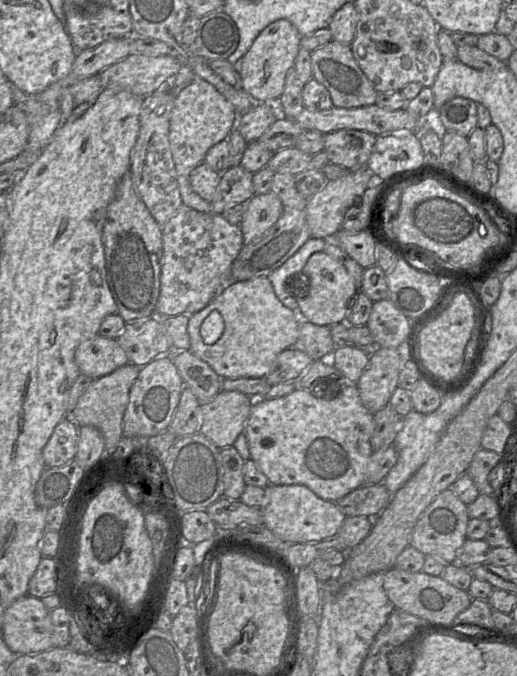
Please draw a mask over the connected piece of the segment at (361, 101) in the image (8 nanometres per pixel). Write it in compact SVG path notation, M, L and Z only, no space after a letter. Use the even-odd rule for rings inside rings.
M332 40L311 52L312 78L329 92L333 106L357 108L375 104L378 92L355 61L350 45Z

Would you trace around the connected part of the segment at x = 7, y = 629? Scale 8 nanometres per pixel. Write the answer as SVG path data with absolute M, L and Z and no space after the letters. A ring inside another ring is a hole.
M23 596L5 611L2 634L16 655L47 651L53 648L50 610L40 598Z

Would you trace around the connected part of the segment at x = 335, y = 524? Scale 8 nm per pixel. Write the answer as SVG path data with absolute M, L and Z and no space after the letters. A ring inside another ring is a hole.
M268 484L267 504L262 509L263 523L285 543L320 541L337 535L347 517L338 506L317 496L302 484Z

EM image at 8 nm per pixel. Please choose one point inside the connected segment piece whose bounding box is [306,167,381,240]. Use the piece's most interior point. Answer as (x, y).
(325, 210)

